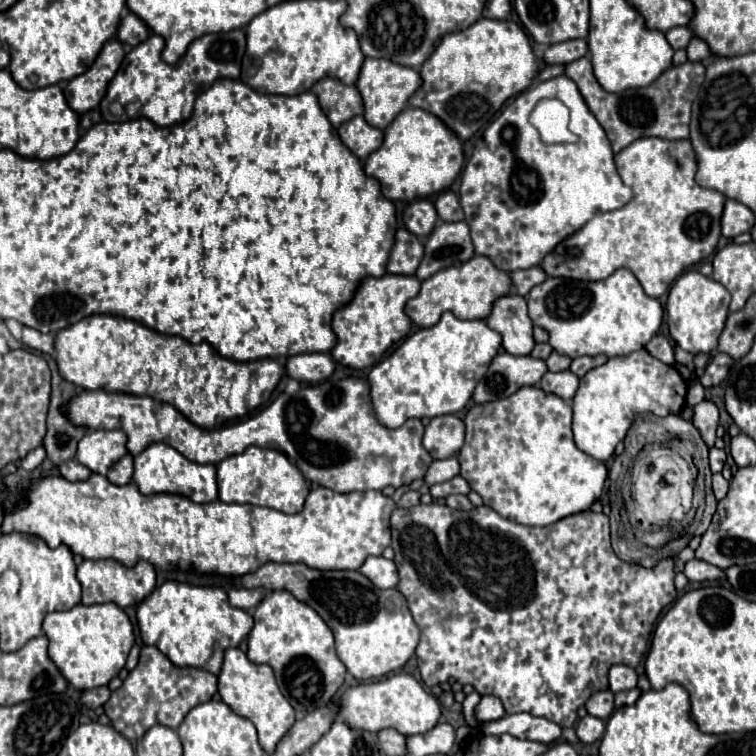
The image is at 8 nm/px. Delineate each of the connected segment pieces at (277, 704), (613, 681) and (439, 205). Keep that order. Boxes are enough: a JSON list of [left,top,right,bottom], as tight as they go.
[[219,647,295,753],[609,665,637,693],[435,191,463,221]]

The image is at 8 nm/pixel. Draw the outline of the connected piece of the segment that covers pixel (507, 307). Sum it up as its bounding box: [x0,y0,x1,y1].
[485,293,533,355]

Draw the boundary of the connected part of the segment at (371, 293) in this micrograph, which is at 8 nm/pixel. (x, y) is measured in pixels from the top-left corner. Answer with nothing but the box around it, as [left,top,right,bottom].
[331,275,419,369]

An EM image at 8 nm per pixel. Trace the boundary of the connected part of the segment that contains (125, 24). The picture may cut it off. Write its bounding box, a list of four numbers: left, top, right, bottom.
[117,13,149,47]

